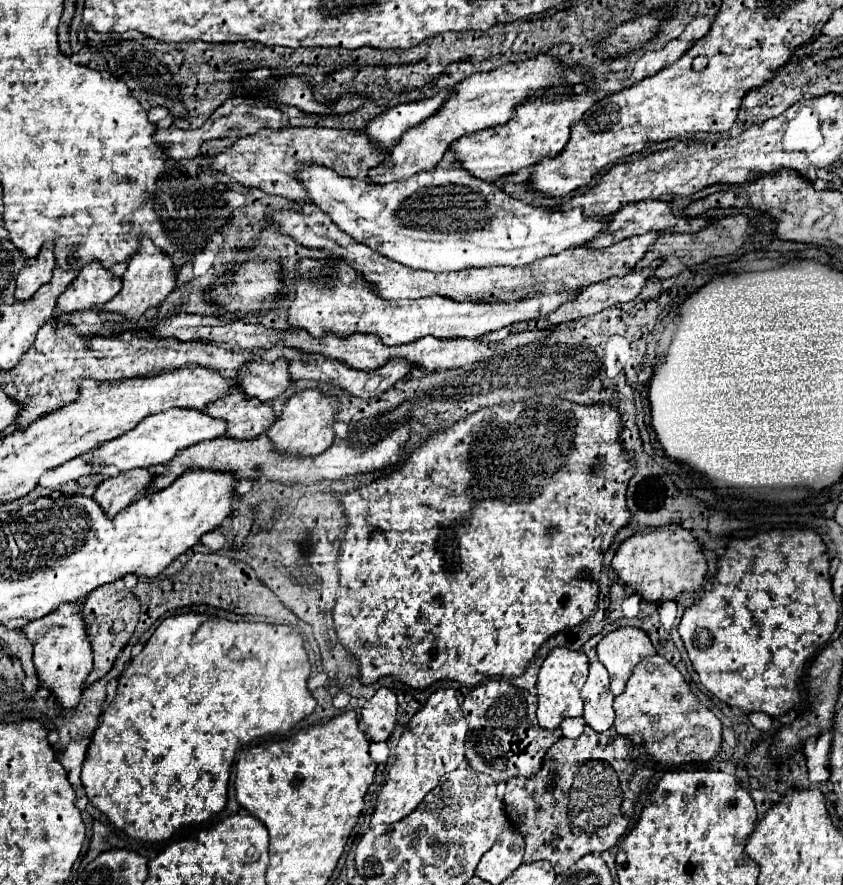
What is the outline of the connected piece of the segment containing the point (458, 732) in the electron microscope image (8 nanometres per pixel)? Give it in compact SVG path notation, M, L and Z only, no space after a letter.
M452 688L436 690L422 710L418 710L406 724L398 746L394 750L396 762L388 772L386 784L378 792L378 802L370 820L370 826L394 824L414 812L424 796L442 780L444 774L456 770L464 760L464 740L468 724Z

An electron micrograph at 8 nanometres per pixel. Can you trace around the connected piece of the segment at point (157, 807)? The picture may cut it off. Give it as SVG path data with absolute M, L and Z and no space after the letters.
M184 612L184 614L176 614L176 616L162 620L162 624L154 630L150 640L146 642L144 650L122 672L116 696L110 702L110 706L104 710L102 724L96 728L92 736L92 744L88 748L88 754L82 766L82 786L86 790L86 796L100 812L108 816L108 820L116 828L124 830L132 838L148 840L148 842L164 842L182 826L200 824L200 822L214 818L226 806L230 768L232 768L236 752L264 736L288 732L294 724L298 724L302 718L314 712L316 700L312 698L306 686L308 676L310 676L310 662L304 650L304 640L290 626L274 626L266 622L230 622L230 620L210 616L210 614L200 614L200 612Z

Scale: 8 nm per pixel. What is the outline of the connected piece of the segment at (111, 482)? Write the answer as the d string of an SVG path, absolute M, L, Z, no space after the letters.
M136 468L136 470L120 472L114 478L106 478L96 488L92 498L100 504L100 508L108 518L114 518L120 510L136 502L144 494L150 482L152 482L152 474L148 470Z

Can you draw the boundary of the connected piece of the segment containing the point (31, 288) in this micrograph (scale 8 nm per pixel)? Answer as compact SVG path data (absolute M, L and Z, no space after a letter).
M46 242L40 250L40 254L34 258L32 264L24 266L18 272L16 278L16 300L28 300L36 294L36 290L50 282L52 278L52 270L56 266L56 258L54 258L54 242Z

